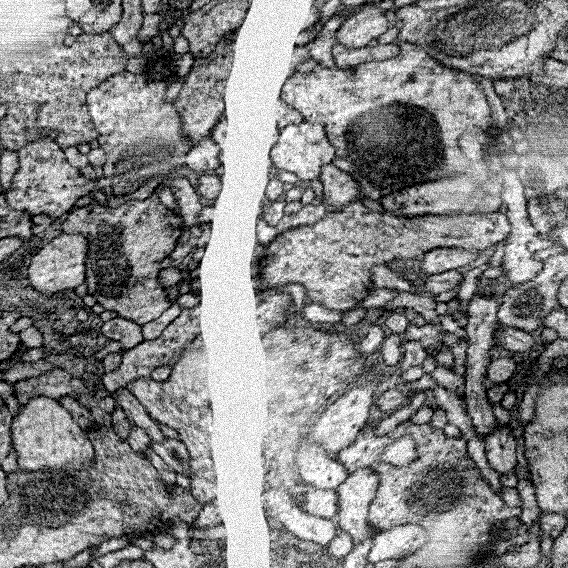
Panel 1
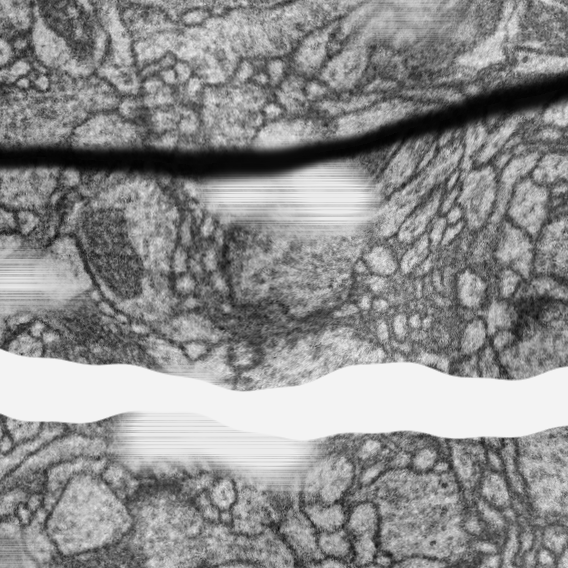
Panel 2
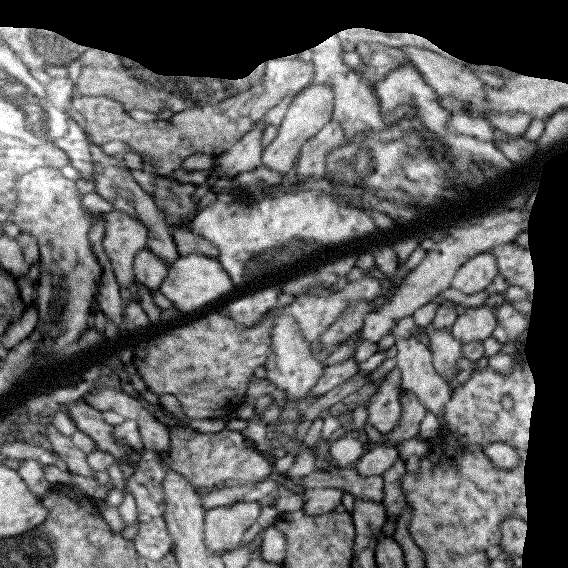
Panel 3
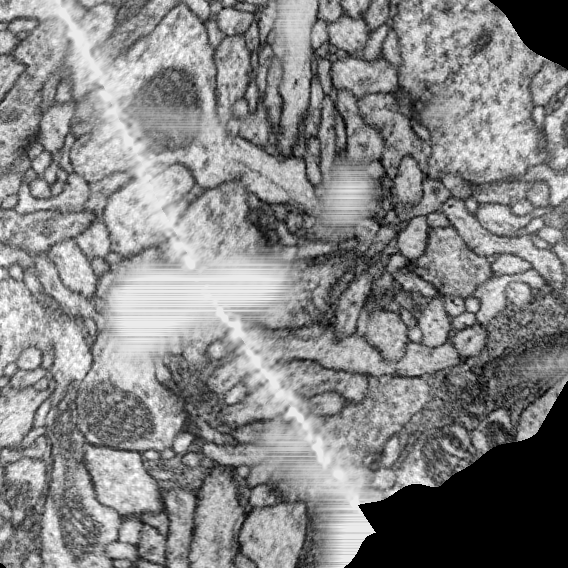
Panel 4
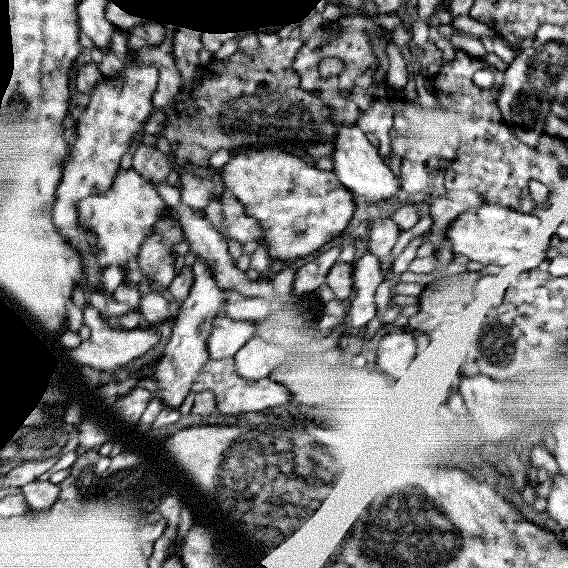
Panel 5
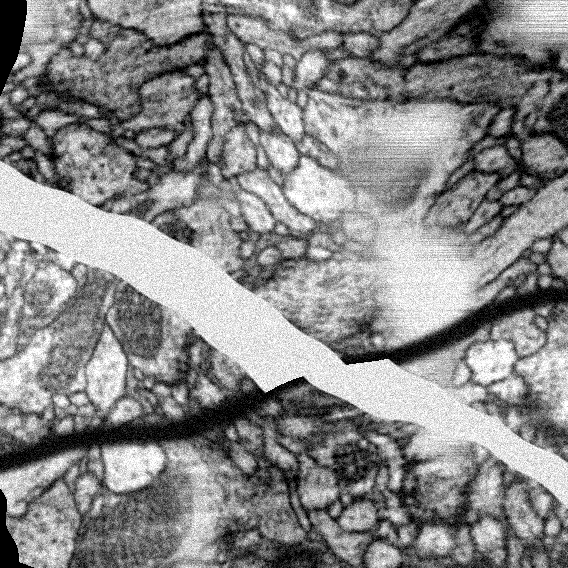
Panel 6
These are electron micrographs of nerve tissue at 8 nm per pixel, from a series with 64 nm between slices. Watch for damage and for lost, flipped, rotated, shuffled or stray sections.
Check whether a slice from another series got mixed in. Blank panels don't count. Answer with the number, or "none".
5

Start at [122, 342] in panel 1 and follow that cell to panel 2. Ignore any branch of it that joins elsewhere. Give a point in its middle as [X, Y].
[168, 357]

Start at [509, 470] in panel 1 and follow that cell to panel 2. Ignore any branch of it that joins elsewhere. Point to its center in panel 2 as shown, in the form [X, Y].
[495, 489]

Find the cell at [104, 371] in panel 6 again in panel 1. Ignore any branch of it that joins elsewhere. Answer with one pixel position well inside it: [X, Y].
[58, 267]

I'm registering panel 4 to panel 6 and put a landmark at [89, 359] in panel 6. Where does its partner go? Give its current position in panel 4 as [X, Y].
[100, 491]

